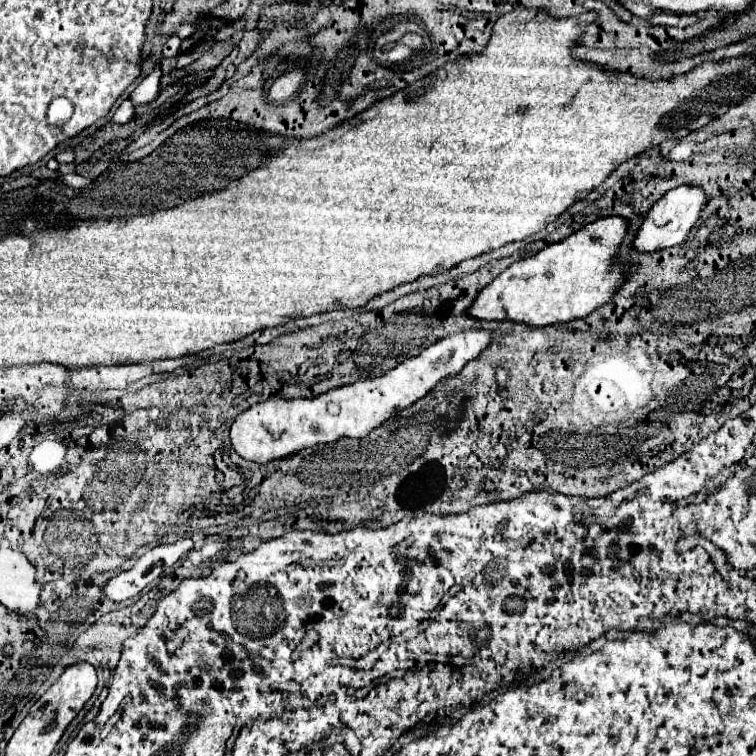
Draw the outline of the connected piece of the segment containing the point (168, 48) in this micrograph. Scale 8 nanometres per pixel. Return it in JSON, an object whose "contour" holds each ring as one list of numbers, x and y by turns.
{"contour":[[177,35,170,36,163,48,163,55,167,58,178,56,181,42,182,40]]}

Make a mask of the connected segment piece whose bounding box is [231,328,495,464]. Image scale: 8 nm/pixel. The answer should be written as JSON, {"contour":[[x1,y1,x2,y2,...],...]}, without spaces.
{"contour":[[479,328,455,332,437,340,421,354,403,360,383,376,331,388,325,394,313,398,269,398,265,402,257,402,235,418,231,426,231,444,239,456,265,464,269,460,291,456,301,448,317,446,321,442,335,442,341,436,365,438,399,408,411,406,423,398,443,378,455,376,469,360,477,358,489,348,493,336,493,330]]}

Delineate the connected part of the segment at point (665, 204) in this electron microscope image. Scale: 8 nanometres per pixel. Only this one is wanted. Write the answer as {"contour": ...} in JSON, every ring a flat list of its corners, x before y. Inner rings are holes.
{"contour":[[681,184,673,190,669,190,661,200,657,200,653,204,653,208,649,210,647,218,643,220,641,228,635,234,633,246,641,252,655,252,661,248,669,248,669,246,679,246,685,242,687,234,691,232,691,228,695,226,695,222,699,220,703,208,707,204,707,194,703,192,701,186,695,184]]}

